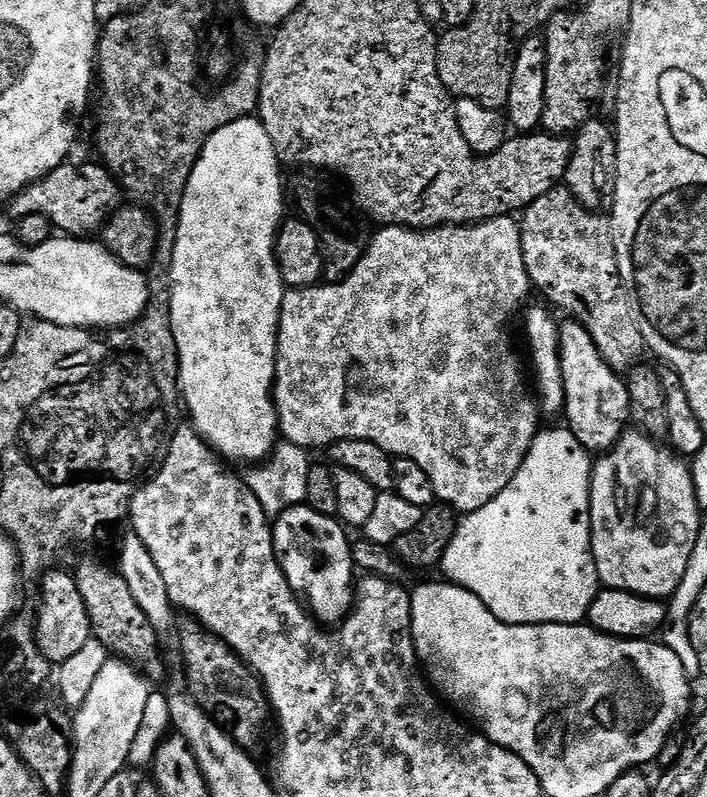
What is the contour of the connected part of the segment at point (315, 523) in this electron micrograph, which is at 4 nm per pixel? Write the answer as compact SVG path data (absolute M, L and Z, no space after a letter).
M302 503L275 517L272 524L272 541L276 560L282 566L286 574L286 582L292 587L292 591L302 598L303 603L313 613L347 614L352 611L353 541L347 534L349 535L345 525L336 516L318 514L318 510L309 508L307 503Z

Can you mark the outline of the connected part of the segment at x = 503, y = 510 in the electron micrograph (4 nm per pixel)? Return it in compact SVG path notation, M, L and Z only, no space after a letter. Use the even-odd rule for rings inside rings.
M568 427L547 428L537 432L518 474L514 474L514 478L508 483L506 490L502 490L490 502L486 502L486 506L461 517L457 523L454 538L447 547L446 554L443 555L440 567L441 573L444 572L447 575L445 577L451 583L473 592L488 607L490 614L494 614L494 618L507 624L579 624L587 617L590 606L601 587L596 573L596 560L592 556L592 527L590 526L593 457L580 445L578 438L574 438L574 434Z

